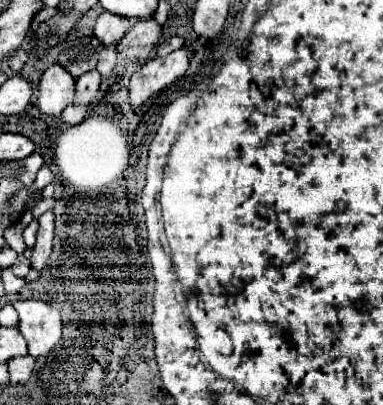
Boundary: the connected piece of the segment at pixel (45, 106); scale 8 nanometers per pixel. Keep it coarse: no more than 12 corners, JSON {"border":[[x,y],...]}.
{"border":[[51,65],[39,81],[37,107],[57,117],[71,105],[75,79]]}

